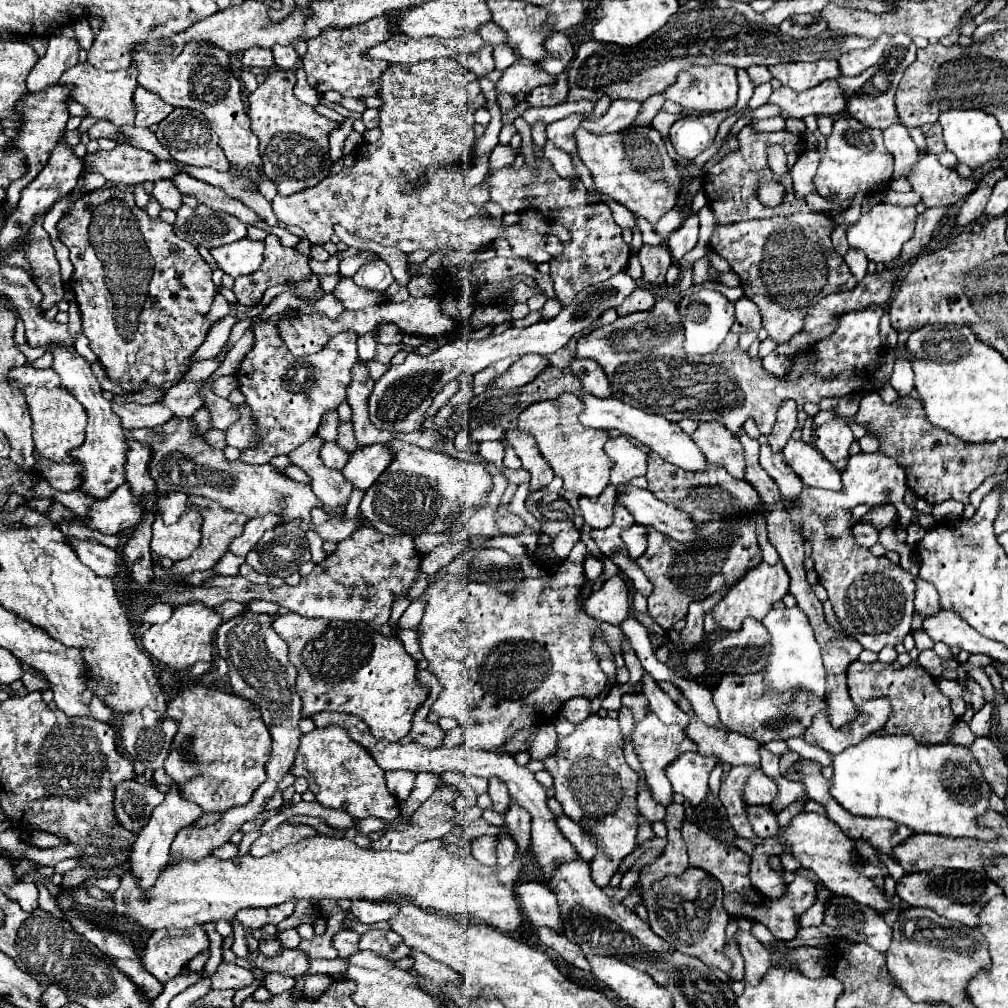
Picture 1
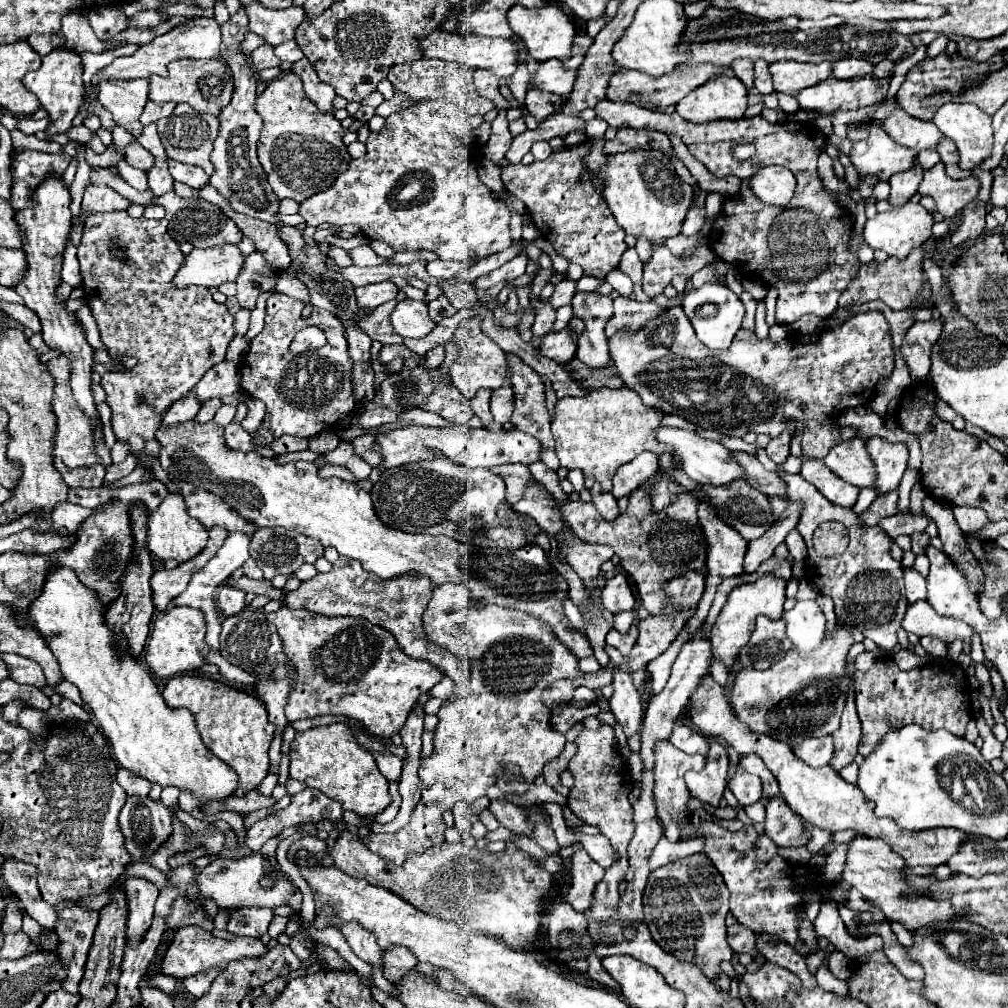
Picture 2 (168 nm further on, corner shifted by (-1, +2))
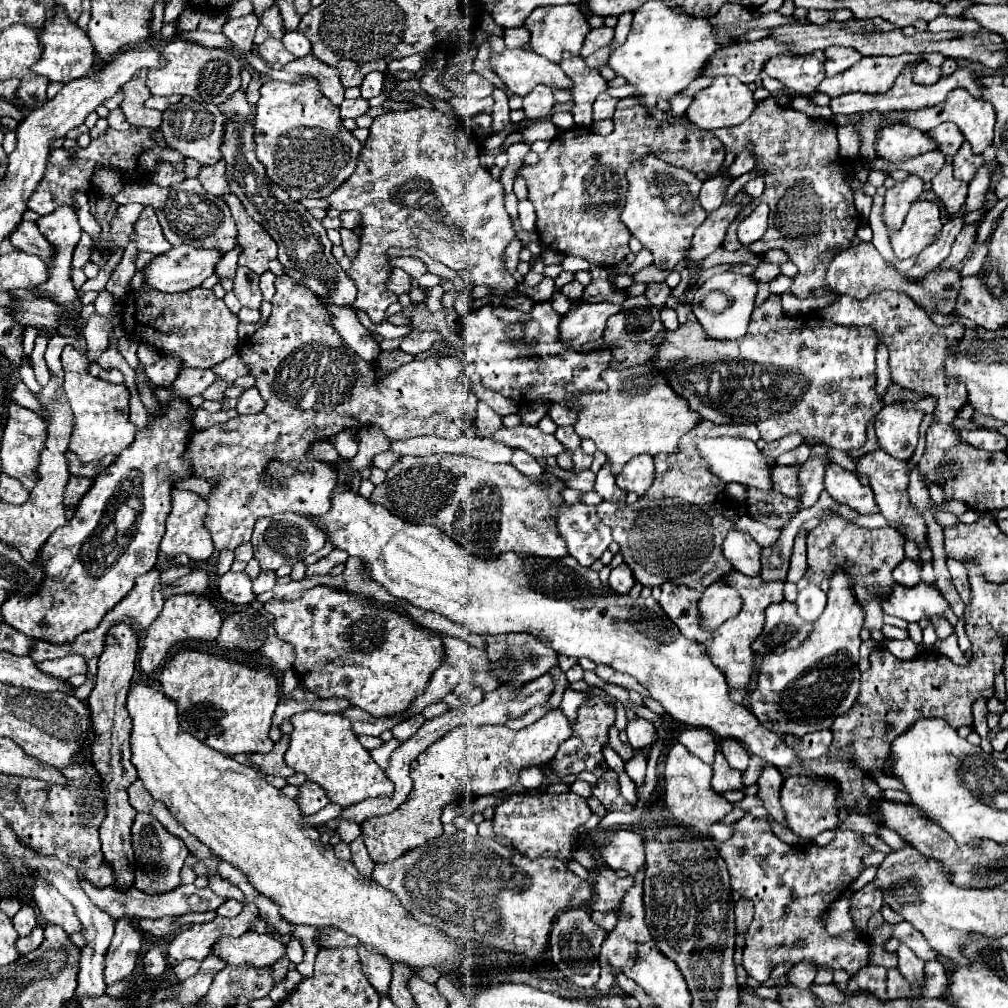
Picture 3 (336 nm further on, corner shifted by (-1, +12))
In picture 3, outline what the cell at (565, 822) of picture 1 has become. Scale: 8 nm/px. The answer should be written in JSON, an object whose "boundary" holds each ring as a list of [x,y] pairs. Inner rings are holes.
{"boundary":[[[617,831],[599,847],[599,855],[611,869],[625,869],[629,875],[645,865],[645,851],[641,837],[633,831]]]}

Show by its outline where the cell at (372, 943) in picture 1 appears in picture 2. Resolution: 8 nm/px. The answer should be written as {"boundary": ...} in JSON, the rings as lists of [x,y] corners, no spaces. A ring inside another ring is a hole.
{"boundary":[[[397,947],[397,951],[385,951],[383,959],[383,975],[393,985],[399,985],[401,977],[405,977],[417,967],[415,955],[409,955],[409,951],[405,951],[403,947]]]}

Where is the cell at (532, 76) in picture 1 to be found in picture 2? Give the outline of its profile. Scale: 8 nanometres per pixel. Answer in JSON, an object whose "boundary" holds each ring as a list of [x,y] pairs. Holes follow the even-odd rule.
{"boundary":[[[551,59],[549,63],[539,63],[539,71],[531,81],[531,87],[539,87],[561,97],[569,97],[569,93],[573,91],[573,81],[575,71],[567,71],[563,69],[561,61]]]}

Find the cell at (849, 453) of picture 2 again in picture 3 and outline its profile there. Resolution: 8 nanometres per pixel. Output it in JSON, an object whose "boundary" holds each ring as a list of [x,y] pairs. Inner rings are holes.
{"boundary":[[[875,449],[869,451],[861,457],[855,457],[855,473],[863,475],[869,479],[869,485],[875,493],[875,501],[879,505],[879,511],[885,515],[885,519],[889,521],[891,527],[895,527],[899,533],[903,533],[907,539],[917,541],[917,545],[925,545],[925,521],[921,515],[913,513],[913,509],[909,507],[909,497],[907,497],[907,485],[909,485],[909,475],[905,471],[905,461],[895,461],[893,457],[889,457],[885,451]]]}

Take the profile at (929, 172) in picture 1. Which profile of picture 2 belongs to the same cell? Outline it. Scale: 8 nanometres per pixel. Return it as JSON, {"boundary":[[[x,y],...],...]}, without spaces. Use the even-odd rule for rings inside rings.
{"boundary":[[[937,163],[933,169],[925,171],[919,193],[935,199],[937,211],[943,217],[955,217],[967,203],[977,197],[979,181],[975,177],[965,179],[949,179],[945,173],[945,165]]]}

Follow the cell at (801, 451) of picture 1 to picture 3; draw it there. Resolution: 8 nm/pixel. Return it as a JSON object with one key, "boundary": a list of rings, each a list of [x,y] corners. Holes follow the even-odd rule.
{"boundary":[[[835,463],[825,465],[825,491],[837,503],[845,503],[861,515],[871,515],[879,511],[873,489],[869,485],[861,485],[859,477],[853,471],[847,471]]]}

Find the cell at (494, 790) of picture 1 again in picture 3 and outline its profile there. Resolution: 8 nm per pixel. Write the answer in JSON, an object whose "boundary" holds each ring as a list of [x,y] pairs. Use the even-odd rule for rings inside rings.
{"boundary":[[[543,793],[543,795],[511,795],[495,807],[495,833],[509,839],[515,851],[527,857],[557,857],[571,859],[571,837],[579,825],[591,817],[587,801],[573,793]]]}

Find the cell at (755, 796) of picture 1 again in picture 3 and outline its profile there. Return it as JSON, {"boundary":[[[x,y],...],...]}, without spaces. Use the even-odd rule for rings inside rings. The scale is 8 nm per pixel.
{"boundary":[[[721,739],[721,751],[723,751],[727,763],[733,765],[733,769],[737,769],[737,771],[745,771],[747,769],[749,753],[739,741],[735,741],[735,739]]]}

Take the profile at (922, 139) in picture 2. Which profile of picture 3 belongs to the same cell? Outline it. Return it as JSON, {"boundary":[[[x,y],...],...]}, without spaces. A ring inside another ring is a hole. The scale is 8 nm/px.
{"boundary":[[[953,123],[939,125],[937,129],[927,131],[927,135],[933,137],[933,141],[937,141],[937,147],[939,147],[945,155],[955,155],[957,149],[961,147],[961,143],[965,141],[965,137],[961,135],[961,131],[959,131],[957,125],[953,125]]]}

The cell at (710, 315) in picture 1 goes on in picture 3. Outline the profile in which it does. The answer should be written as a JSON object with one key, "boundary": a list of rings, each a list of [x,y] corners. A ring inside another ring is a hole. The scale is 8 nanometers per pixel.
{"boundary":[[[725,271],[725,273],[717,273],[713,277],[709,277],[697,291],[695,291],[695,299],[691,303],[693,307],[693,313],[697,317],[697,321],[701,323],[705,335],[709,339],[719,339],[719,341],[731,341],[731,339],[737,339],[741,335],[747,333],[747,323],[749,323],[749,317],[751,317],[751,311],[753,311],[753,301],[755,301],[755,293],[757,293],[757,279],[753,275],[739,275],[739,273],[733,273],[733,271]],[[709,291],[723,291],[731,297],[731,303],[729,307],[723,311],[723,313],[711,313],[711,311],[705,311],[701,309],[701,299],[709,293]]]}

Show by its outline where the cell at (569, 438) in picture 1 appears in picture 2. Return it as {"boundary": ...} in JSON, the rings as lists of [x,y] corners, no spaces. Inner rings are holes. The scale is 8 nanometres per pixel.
{"boundary":[[[603,387],[601,391],[593,391],[585,397],[563,397],[557,401],[555,419],[551,423],[551,431],[557,441],[555,451],[563,467],[583,469],[585,477],[593,477],[605,491],[611,491],[615,471],[635,459],[639,453],[673,453],[673,447],[659,443],[655,437],[655,431],[663,427],[663,417],[665,411],[643,405],[641,397],[627,387]]]}

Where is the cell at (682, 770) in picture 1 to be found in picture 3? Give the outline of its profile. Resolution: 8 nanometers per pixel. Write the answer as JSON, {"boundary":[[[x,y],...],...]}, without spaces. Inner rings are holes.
{"boundary":[[[717,751],[715,753],[715,763],[713,763],[713,779],[711,779],[711,787],[715,793],[725,793],[725,791],[733,791],[733,789],[741,789],[741,771],[729,767],[729,763],[725,761],[723,753]]]}

